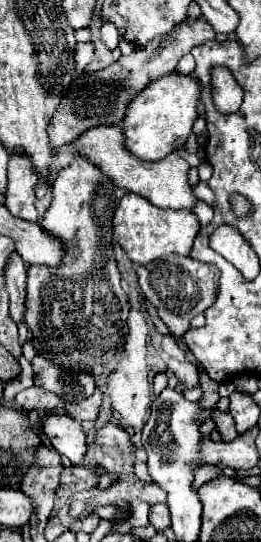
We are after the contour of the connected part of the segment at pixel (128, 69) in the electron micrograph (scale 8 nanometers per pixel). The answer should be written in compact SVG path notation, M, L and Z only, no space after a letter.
M201 16L197 20L185 18L183 22L179 22L171 34L165 36L157 36L153 38L147 46L135 48L129 56L121 56L117 62L113 62L111 66L97 70L97 72L81 72L75 76L75 80L71 82L67 94L63 96L63 102L59 104L59 110L55 112L55 118L51 118L51 126L49 126L49 138L55 144L55 150L59 150L61 146L77 140L83 132L97 128L97 126L121 126L123 124L123 116L127 106L131 104L131 100L143 92L153 80L171 74L179 60L191 52L191 48L201 46L209 40L215 38L215 30L213 26Z

